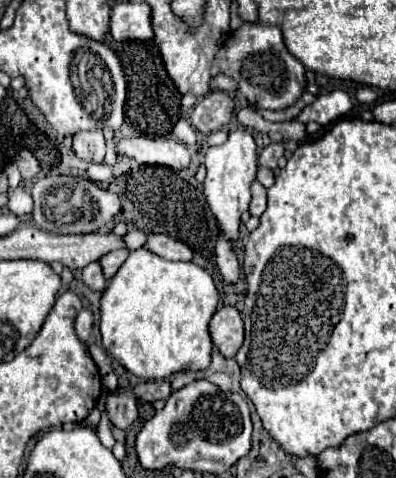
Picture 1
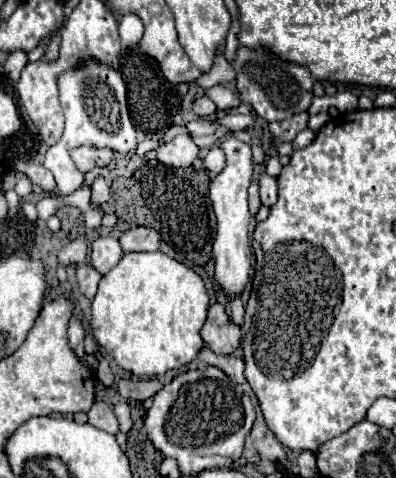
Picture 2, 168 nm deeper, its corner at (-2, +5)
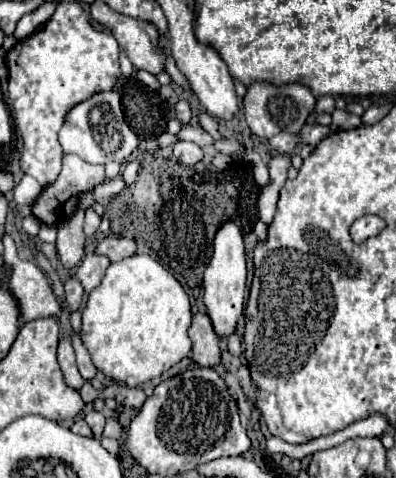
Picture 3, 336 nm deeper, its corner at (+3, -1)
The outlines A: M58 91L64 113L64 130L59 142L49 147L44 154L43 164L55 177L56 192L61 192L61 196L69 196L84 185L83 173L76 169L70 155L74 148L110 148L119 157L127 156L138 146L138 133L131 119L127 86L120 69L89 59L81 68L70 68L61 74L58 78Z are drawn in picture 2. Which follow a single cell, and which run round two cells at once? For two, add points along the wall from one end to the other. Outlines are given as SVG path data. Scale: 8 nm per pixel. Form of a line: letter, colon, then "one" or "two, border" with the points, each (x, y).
A: one

